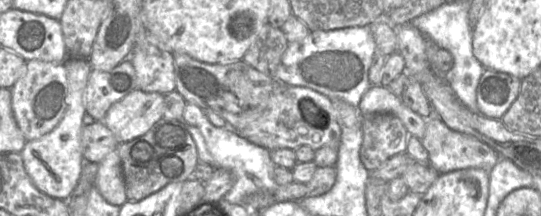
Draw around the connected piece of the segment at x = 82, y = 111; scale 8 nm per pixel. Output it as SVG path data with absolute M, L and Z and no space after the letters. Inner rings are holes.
M66 58L63 62L68 82L68 105L59 124L42 137L26 141L20 152L24 168L35 187L44 194L67 200L81 178L85 160L82 154L81 132L86 114L84 94L92 67L88 59Z

